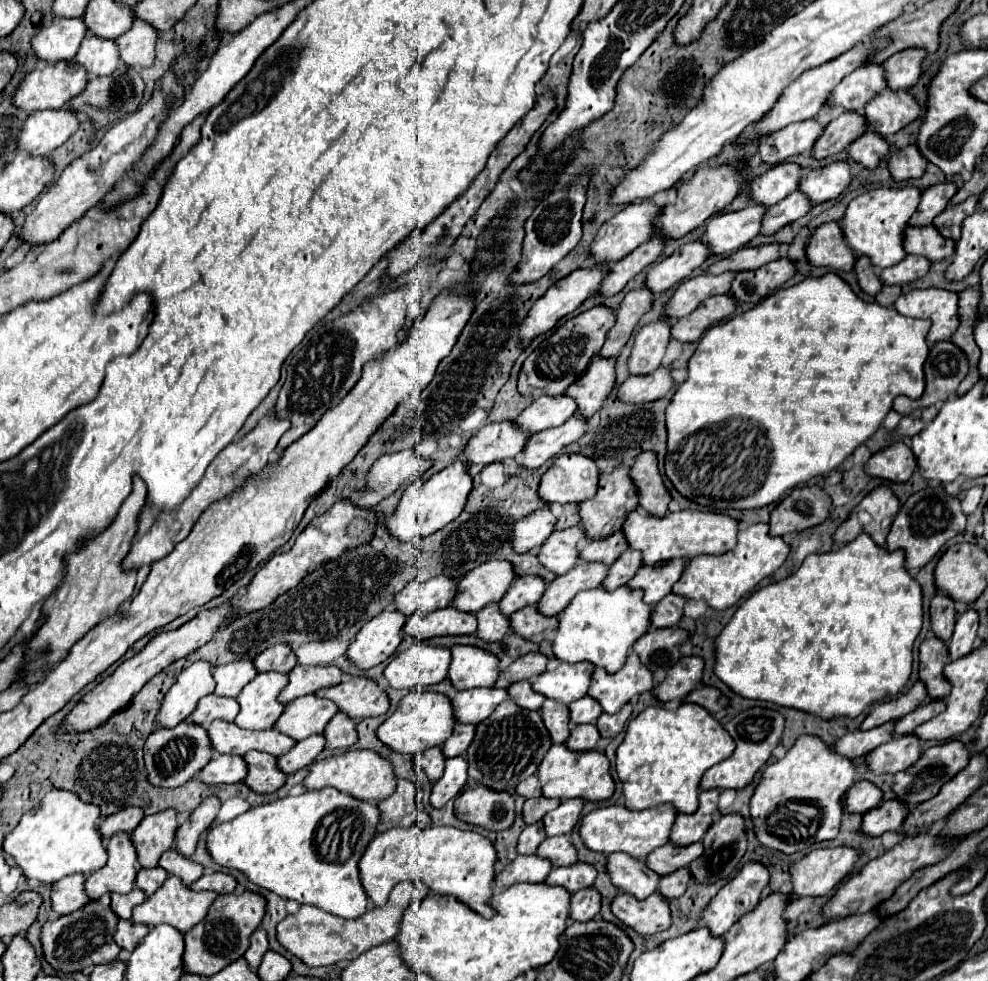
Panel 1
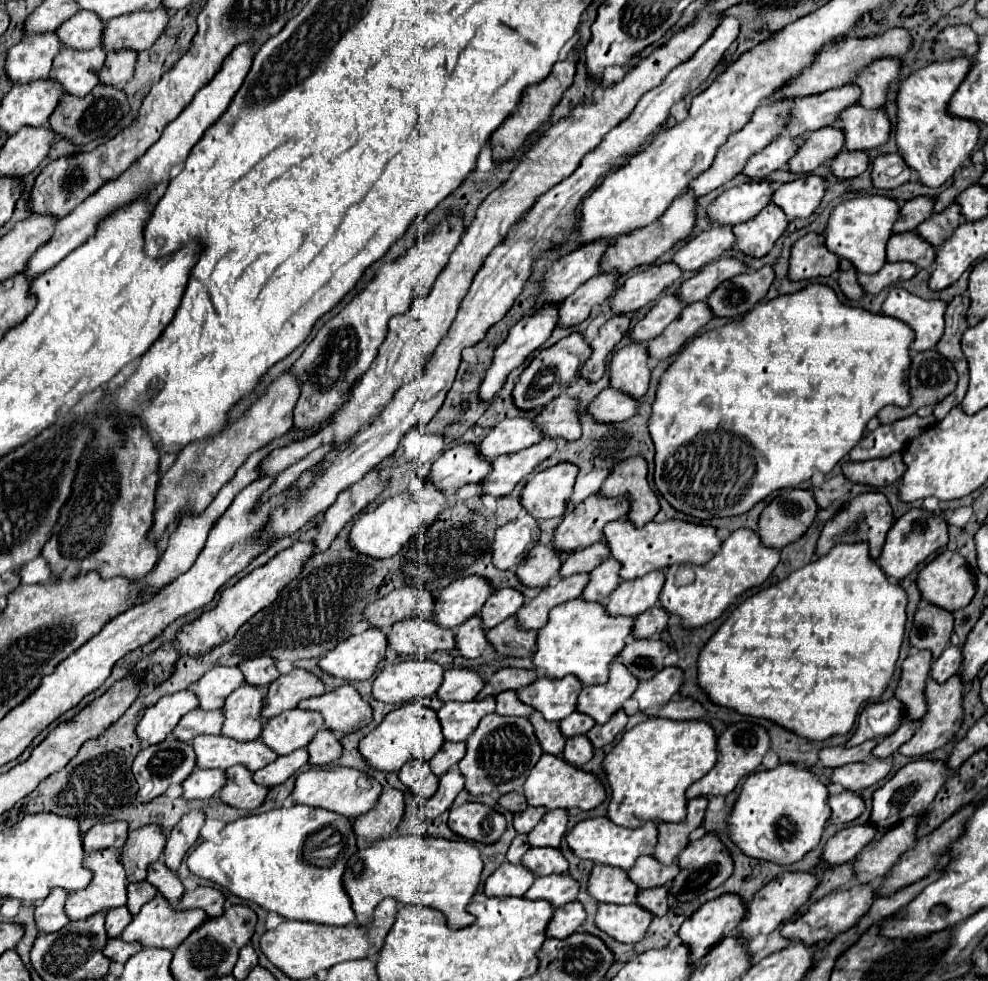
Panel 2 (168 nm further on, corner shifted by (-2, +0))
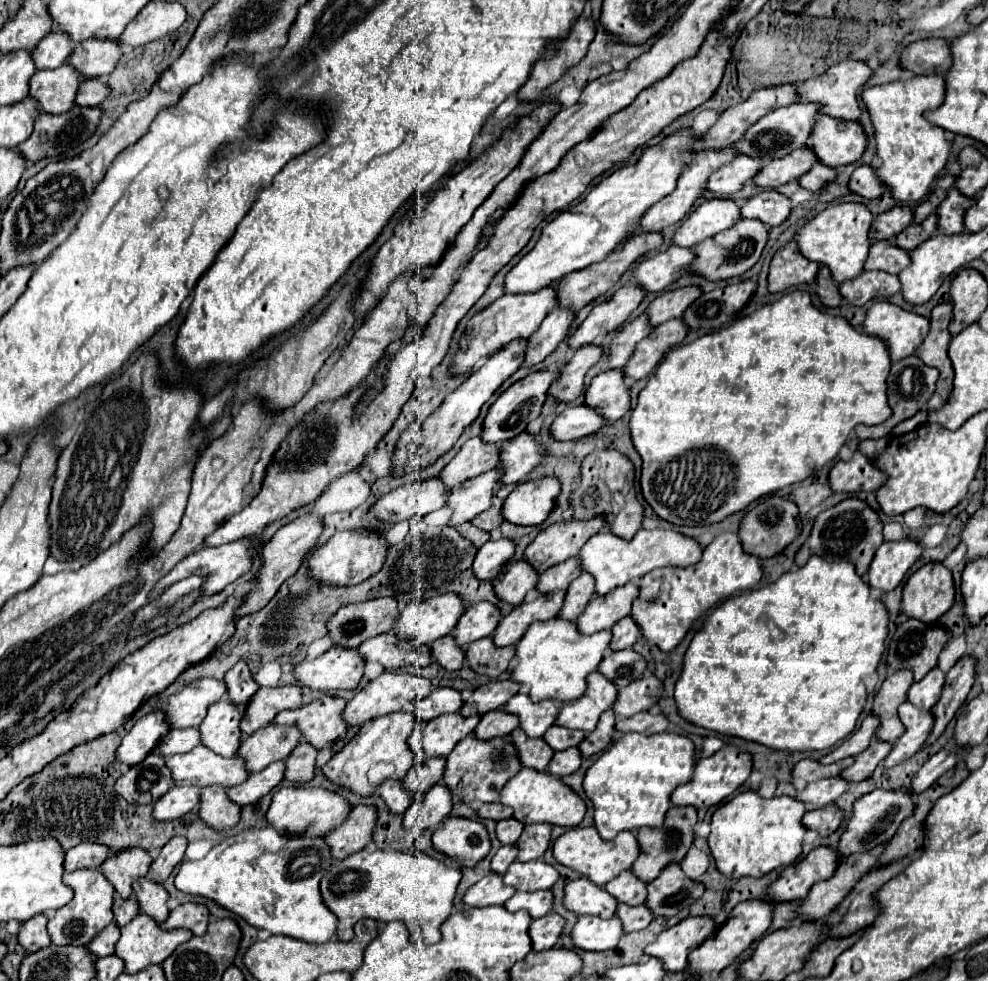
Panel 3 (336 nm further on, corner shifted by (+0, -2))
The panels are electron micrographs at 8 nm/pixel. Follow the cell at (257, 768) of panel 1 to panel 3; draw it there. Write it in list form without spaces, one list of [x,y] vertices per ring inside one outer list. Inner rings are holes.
[[[204,788],[196,814],[212,830],[230,830],[240,818],[240,808],[228,804],[226,788]]]

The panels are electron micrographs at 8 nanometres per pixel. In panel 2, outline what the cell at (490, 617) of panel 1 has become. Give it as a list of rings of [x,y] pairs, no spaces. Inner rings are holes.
[[[472,616],[470,620],[466,620],[462,626],[456,628],[456,642],[458,642],[458,650],[464,658],[478,658],[484,648],[490,644],[486,638],[486,632],[482,628],[482,618],[480,616]]]

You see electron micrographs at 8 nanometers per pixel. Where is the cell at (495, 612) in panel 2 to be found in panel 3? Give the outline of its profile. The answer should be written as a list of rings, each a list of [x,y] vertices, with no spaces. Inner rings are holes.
[[[480,602],[480,604],[474,604],[472,608],[468,608],[460,616],[460,620],[452,628],[450,636],[454,638],[458,648],[466,648],[474,640],[492,636],[498,622],[500,622],[498,608],[488,602]]]

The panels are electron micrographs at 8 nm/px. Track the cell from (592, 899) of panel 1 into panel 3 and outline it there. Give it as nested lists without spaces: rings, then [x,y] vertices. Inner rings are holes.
[[[548,912],[548,916],[532,920],[532,924],[528,928],[528,934],[532,940],[532,950],[536,950],[536,952],[550,950],[556,944],[562,926],[564,926],[564,918],[554,912]]]

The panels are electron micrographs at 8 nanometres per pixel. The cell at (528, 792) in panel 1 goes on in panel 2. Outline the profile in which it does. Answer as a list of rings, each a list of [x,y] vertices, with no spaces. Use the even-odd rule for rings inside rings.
[[[510,792],[506,796],[502,796],[498,800],[498,804],[506,810],[512,810],[512,812],[522,812],[528,808],[528,802],[526,802],[526,796],[524,794],[518,794],[518,792]]]

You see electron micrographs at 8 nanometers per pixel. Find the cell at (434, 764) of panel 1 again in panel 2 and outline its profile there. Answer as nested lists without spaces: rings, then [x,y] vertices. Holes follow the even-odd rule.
[[[408,762],[400,770],[400,780],[416,794],[420,800],[428,800],[438,788],[438,776],[432,774],[430,762]]]

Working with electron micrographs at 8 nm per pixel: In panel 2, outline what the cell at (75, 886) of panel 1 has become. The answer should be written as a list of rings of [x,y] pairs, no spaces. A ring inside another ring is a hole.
[[[54,888],[48,898],[36,906],[36,924],[40,932],[56,932],[70,922],[64,910],[64,902],[68,898],[68,890]]]

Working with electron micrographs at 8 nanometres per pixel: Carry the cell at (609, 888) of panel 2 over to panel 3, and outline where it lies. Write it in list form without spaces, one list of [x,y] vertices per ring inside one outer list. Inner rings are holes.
[[[584,878],[566,884],[562,904],[576,916],[590,914],[600,918],[612,918],[616,914],[616,900],[612,900],[612,896],[608,896],[602,886],[596,886]]]

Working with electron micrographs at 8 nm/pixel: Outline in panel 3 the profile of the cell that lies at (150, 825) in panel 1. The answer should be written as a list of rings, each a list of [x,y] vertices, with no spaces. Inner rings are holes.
[[[128,848],[106,858],[100,866],[100,872],[122,898],[128,898],[132,896],[132,882],[146,876],[150,864],[152,858],[148,852],[140,852],[140,848]]]

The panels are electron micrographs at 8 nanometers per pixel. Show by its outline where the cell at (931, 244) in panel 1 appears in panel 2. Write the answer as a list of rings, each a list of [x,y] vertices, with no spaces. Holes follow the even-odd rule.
[[[916,232],[892,234],[888,242],[888,262],[912,262],[918,268],[930,268],[934,264],[936,248],[922,240]]]

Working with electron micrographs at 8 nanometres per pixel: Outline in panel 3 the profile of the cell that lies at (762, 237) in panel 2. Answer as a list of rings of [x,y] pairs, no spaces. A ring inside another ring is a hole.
[[[740,220],[732,228],[692,246],[692,252],[696,258],[690,264],[690,268],[686,270],[686,274],[696,274],[710,282],[742,276],[746,270],[750,270],[758,262],[764,246],[766,246],[766,240],[768,240],[768,228],[764,224],[760,224],[758,220]]]

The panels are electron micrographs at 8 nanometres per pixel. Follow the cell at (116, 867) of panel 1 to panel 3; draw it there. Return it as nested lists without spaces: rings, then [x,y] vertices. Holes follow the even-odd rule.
[[[86,868],[76,872],[64,872],[62,882],[74,890],[74,898],[48,920],[48,934],[56,946],[84,946],[98,932],[102,932],[112,922],[112,900],[114,888],[104,880],[104,874],[98,868]]]

